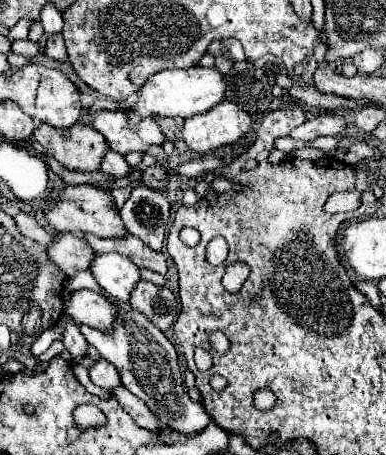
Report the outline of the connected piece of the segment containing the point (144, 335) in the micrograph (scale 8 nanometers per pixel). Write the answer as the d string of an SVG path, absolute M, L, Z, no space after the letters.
M82 270L74 278L68 278L66 288L70 292L76 292L80 288L88 288L88 290L104 294L108 298L108 302L114 304L116 320L112 324L112 332L100 332L90 326L80 326L80 332L84 334L88 344L92 344L100 352L102 358L106 358L108 362L112 362L116 366L116 370L122 378L122 384L134 396L144 400L146 406L156 414L156 418L162 424L166 424L168 428L172 428L180 434L202 432L210 424L212 418L206 414L206 410L200 402L192 402L190 396L186 394L184 380L182 380L180 366L178 366L178 354L176 354L172 342L164 336L164 332L158 330L142 312L110 298L110 294L106 294L106 290L102 290L98 286L98 282L94 280L94 276L88 270Z

